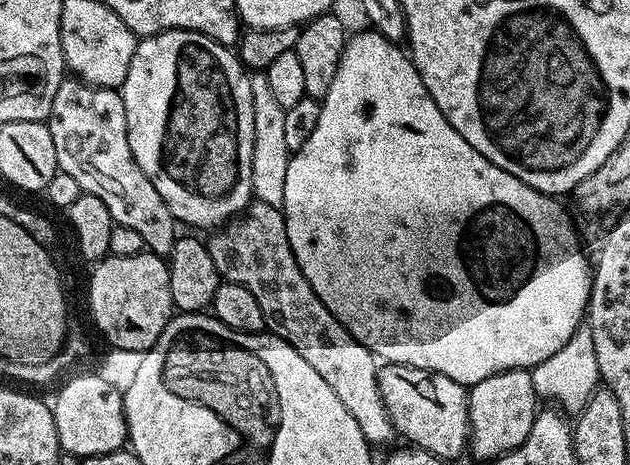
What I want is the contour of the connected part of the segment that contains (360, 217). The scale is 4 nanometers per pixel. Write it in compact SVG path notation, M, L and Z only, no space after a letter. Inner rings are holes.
M366 30L356 35L354 32L348 38L337 65L337 77L333 77L329 93L320 102L321 117L317 117L317 129L313 129L309 141L292 154L289 169L285 169L285 201L281 210L293 257L301 273L305 273L305 281L309 281L313 293L317 293L344 329L383 363L436 371L464 385L480 383L485 377L497 373L541 365L541 361L553 357L553 353L562 349L569 337L584 326L587 303L591 299L593 267L579 252L580 236L572 216L563 212L558 198L525 185L525 181L513 177L513 173L505 173L505 169L477 153L477 149L473 149L473 145L449 125L441 109L437 109L437 101L433 101L429 89L425 89L410 54L381 33Z

